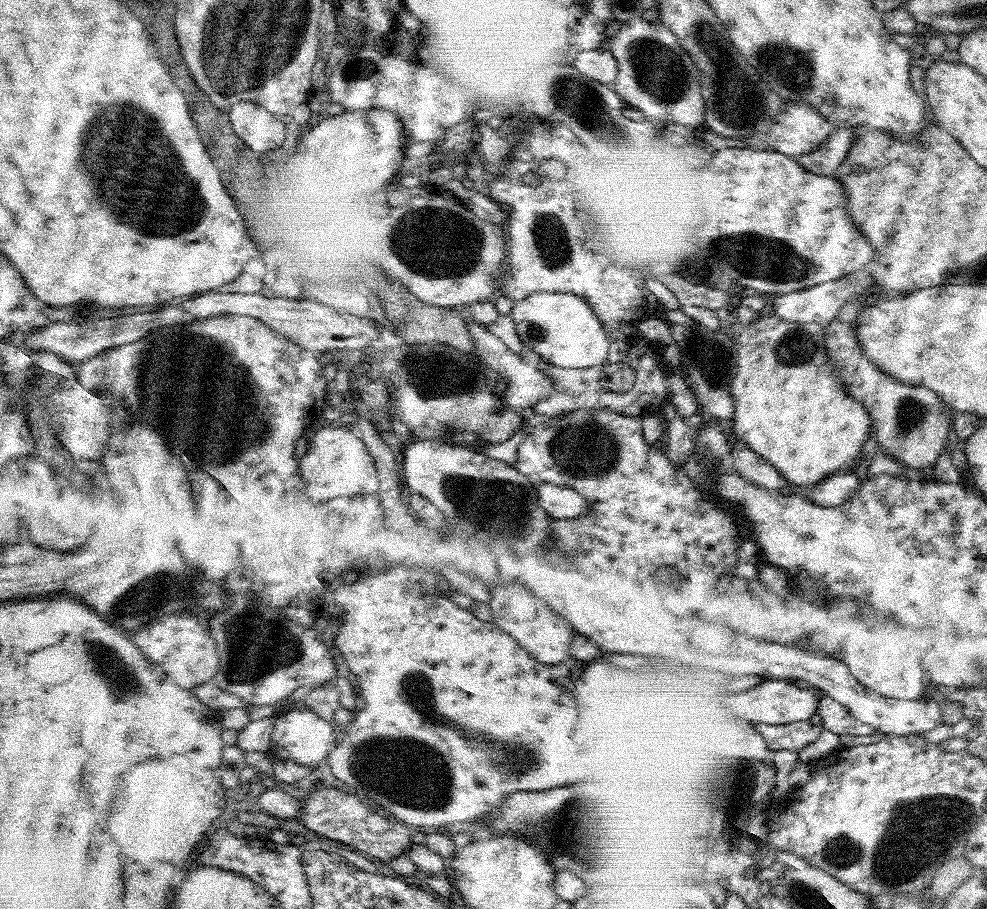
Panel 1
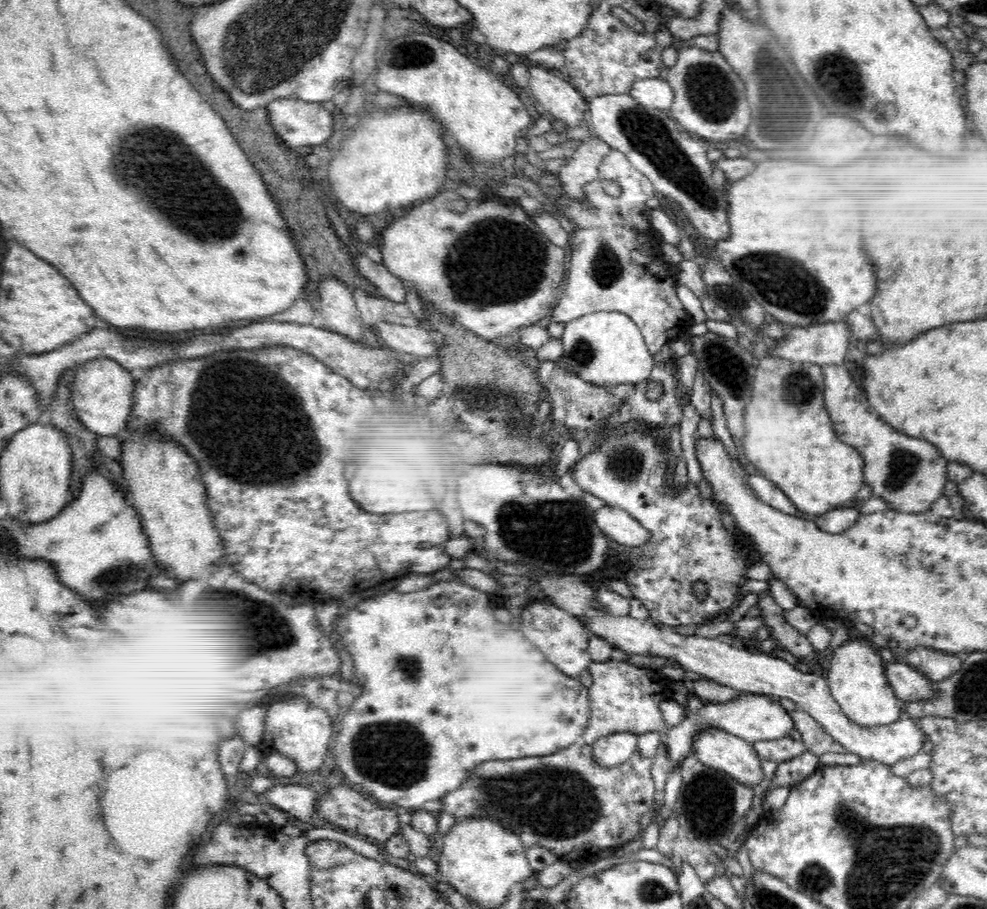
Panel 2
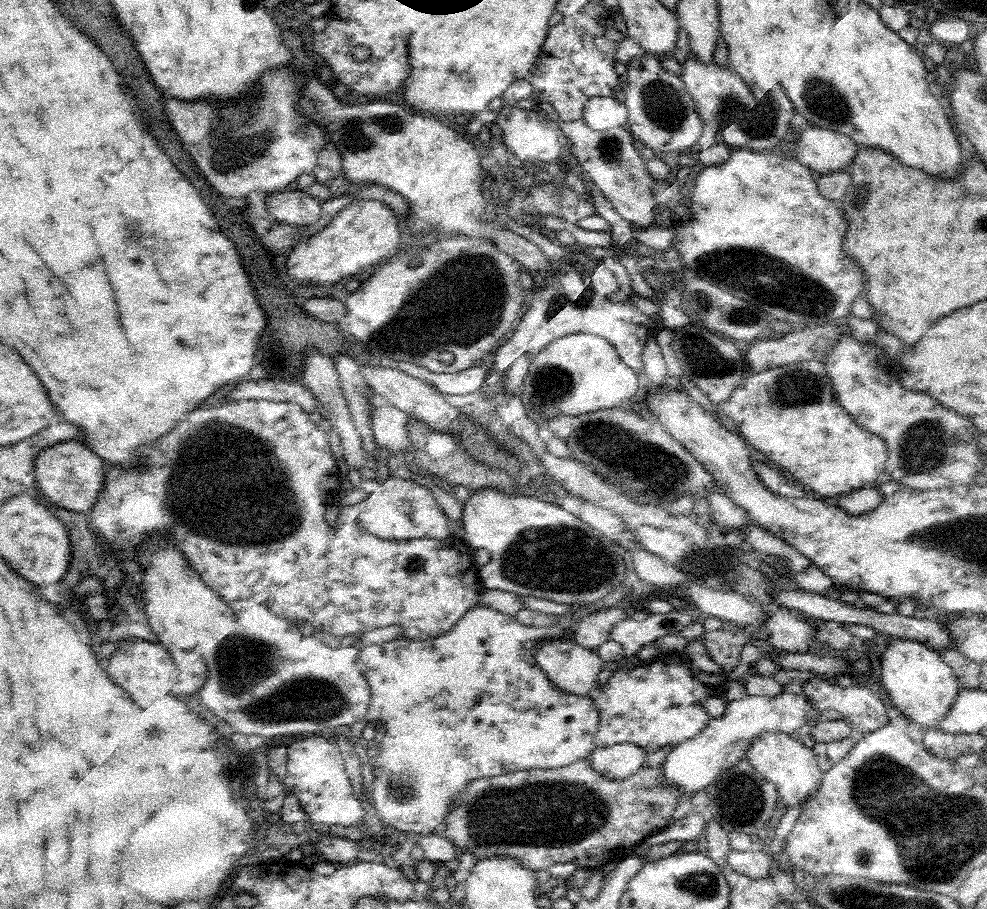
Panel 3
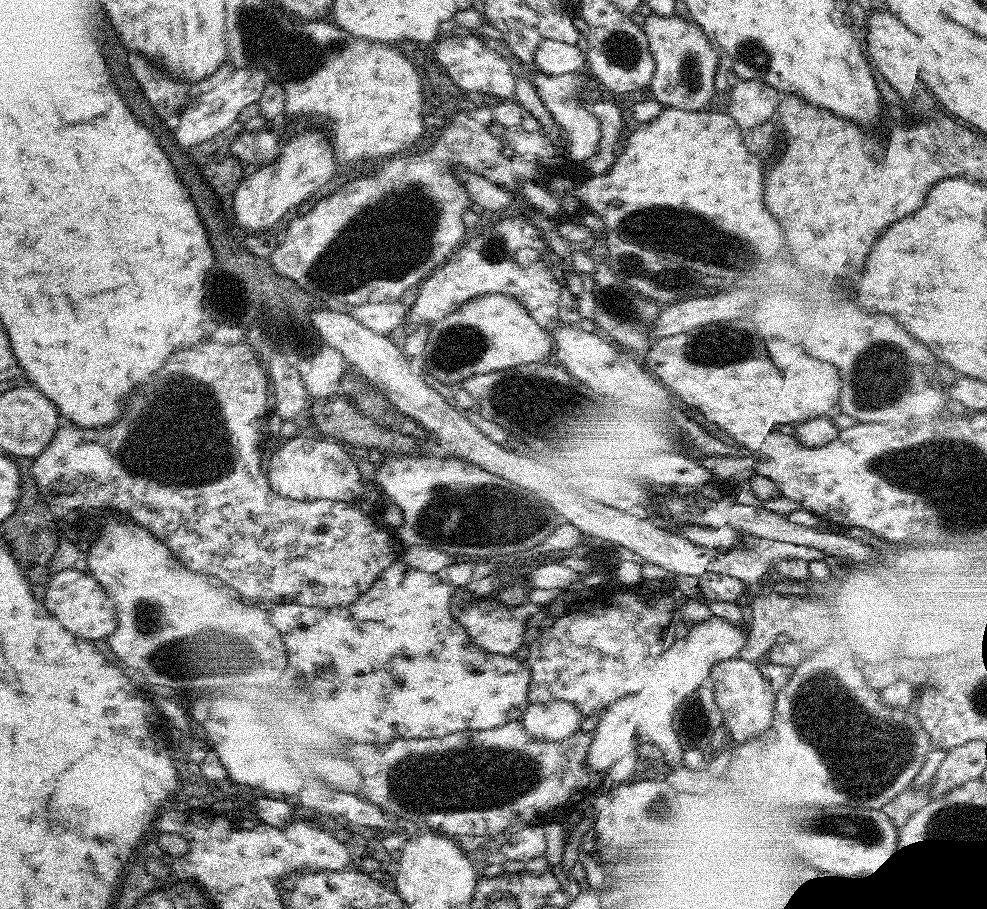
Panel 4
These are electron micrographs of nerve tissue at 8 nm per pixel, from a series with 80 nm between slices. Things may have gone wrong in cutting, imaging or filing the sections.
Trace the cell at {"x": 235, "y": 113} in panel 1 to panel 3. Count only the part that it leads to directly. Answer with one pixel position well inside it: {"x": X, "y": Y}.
{"x": 296, "y": 208}

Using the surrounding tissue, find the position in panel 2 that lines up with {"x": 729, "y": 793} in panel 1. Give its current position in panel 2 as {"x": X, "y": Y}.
{"x": 715, "y": 802}

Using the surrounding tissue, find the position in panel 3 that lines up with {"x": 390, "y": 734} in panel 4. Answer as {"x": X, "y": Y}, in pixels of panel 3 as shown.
{"x": 465, "y": 768}

